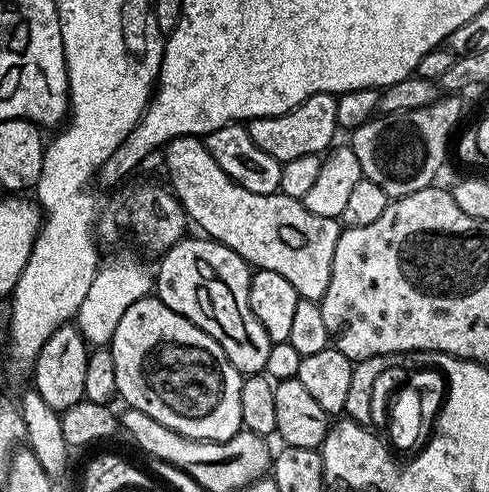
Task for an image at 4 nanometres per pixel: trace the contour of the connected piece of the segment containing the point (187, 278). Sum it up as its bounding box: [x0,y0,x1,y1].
[155,238,269,374]

